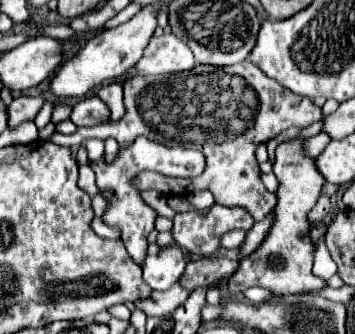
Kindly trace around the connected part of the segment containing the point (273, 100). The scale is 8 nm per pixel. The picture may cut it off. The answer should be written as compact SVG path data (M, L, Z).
M245 60L233 66L217 68L197 64L189 72L165 76L133 76L125 84L125 116L119 122L103 122L91 128L79 128L75 134L53 132L49 142L75 148L87 138L113 136L119 146L129 146L137 136L147 136L165 144L187 144L199 148L207 158L207 168L197 178L167 178L163 174L143 172L135 178L139 190L159 190L165 196L193 194L199 190L213 192L217 204L239 206L247 210L255 222L263 220L275 208L275 194L269 192L259 178L255 150L279 132L291 126L311 126L321 120L321 108L309 98L291 94L279 82L267 78L253 62Z

